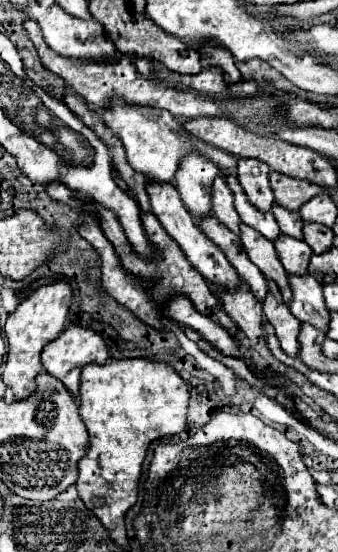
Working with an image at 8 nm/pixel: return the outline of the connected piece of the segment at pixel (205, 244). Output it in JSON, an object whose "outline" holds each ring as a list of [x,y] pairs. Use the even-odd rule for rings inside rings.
{"outline":[[[148,181],[146,185],[146,193],[150,197],[150,205],[152,205],[152,213],[160,219],[162,227],[168,231],[168,235],[180,245],[180,249],[184,251],[186,259],[194,265],[194,269],[198,273],[202,273],[202,277],[210,283],[216,283],[220,287],[238,287],[242,281],[236,273],[236,269],[232,269],[230,261],[224,257],[222,249],[218,245],[214,245],[194,223],[192,215],[188,213],[188,209],[182,205],[182,199],[178,197],[178,191],[174,187],[174,183],[162,183],[162,181]]]}

